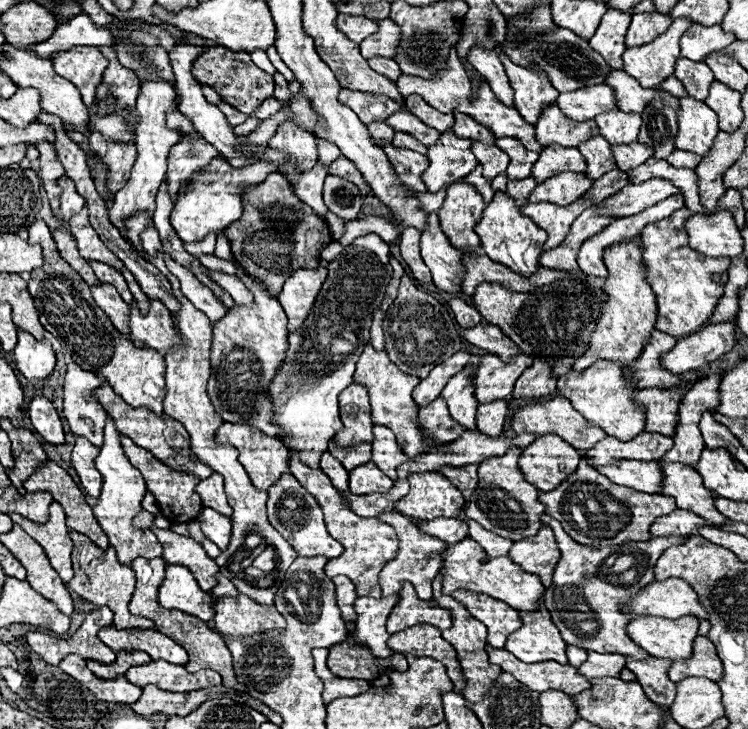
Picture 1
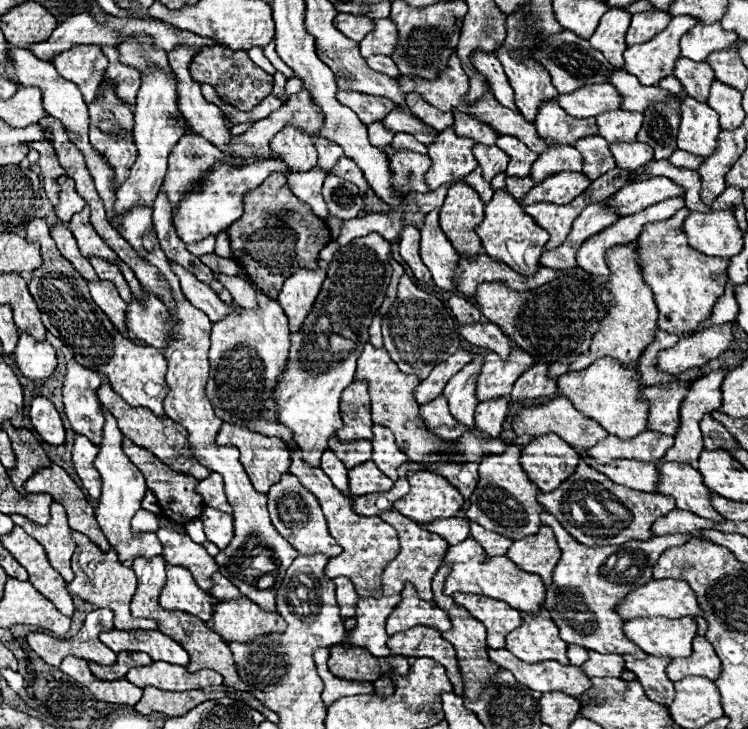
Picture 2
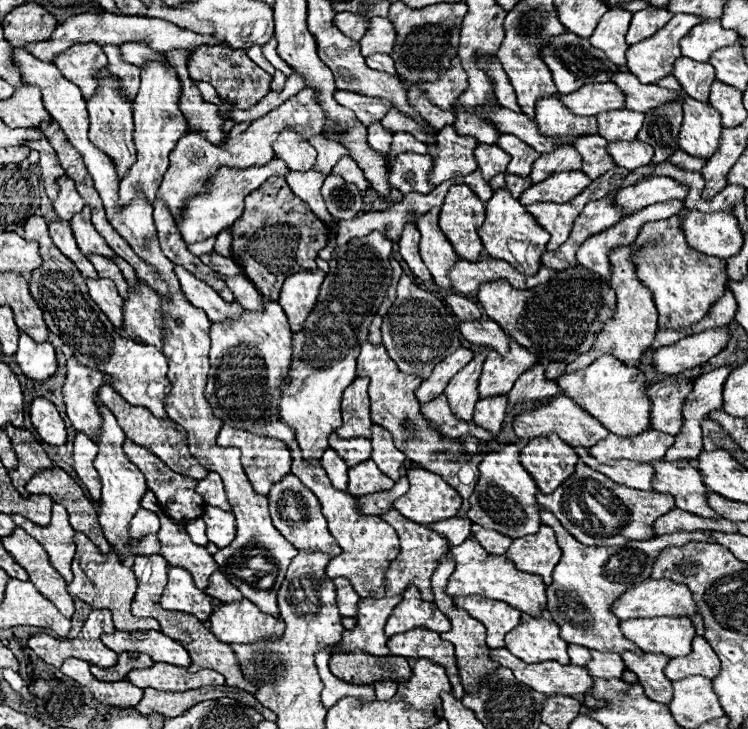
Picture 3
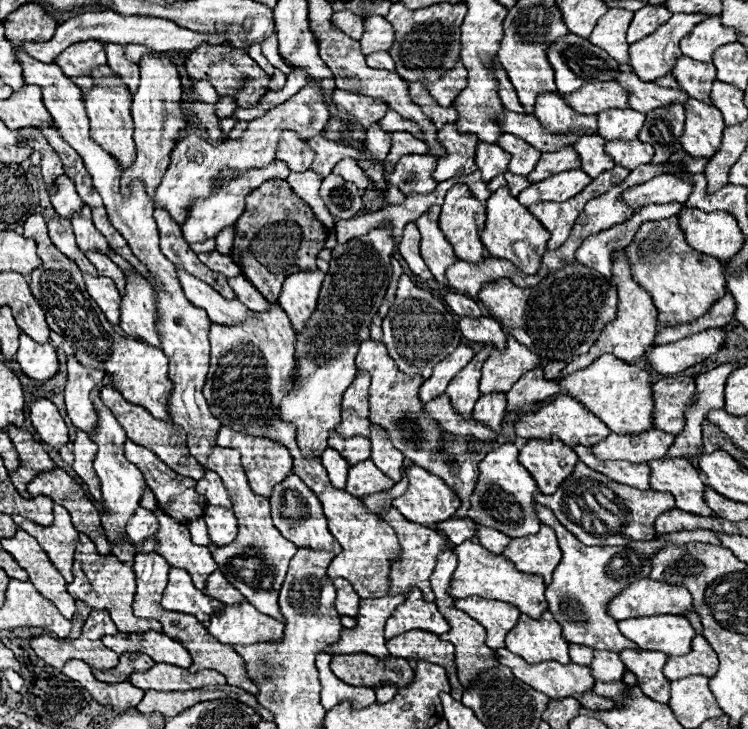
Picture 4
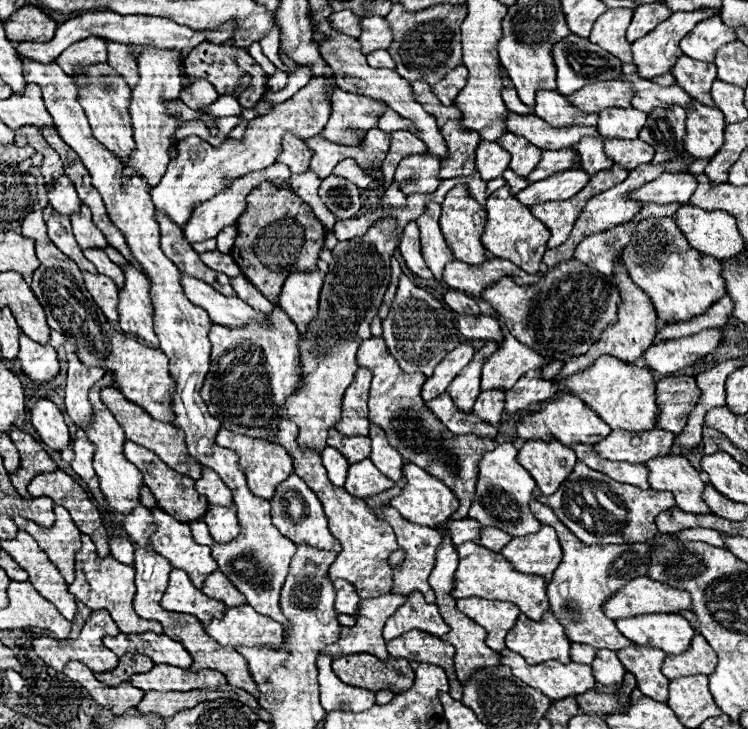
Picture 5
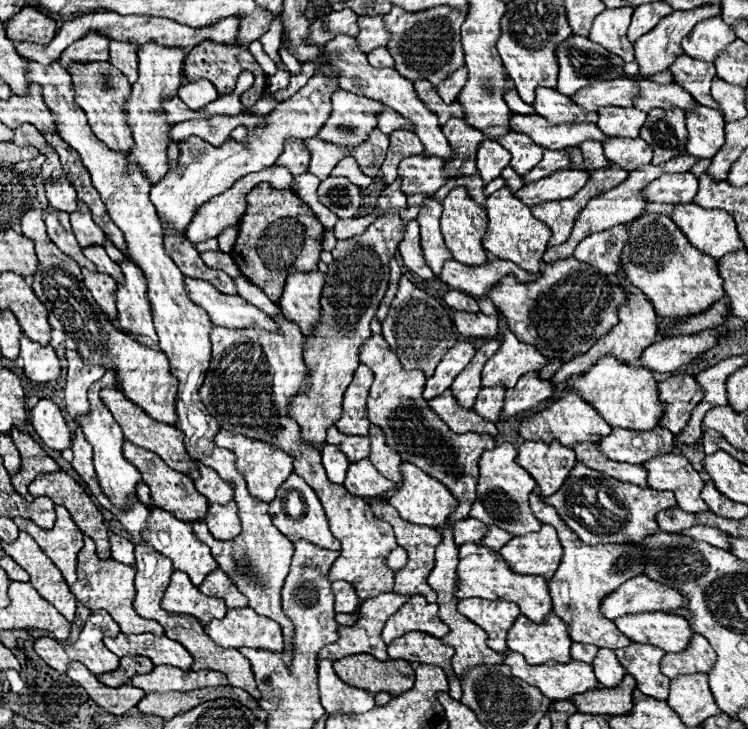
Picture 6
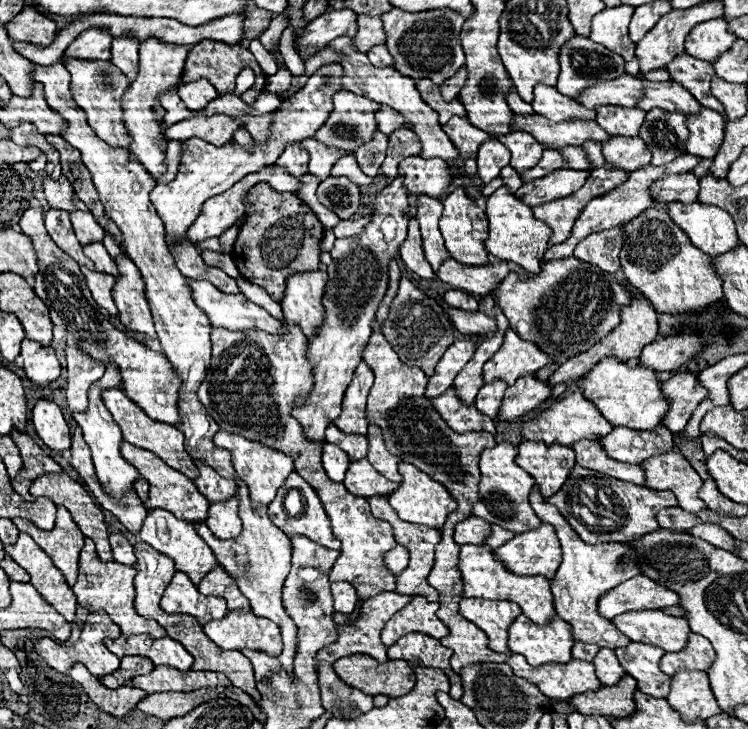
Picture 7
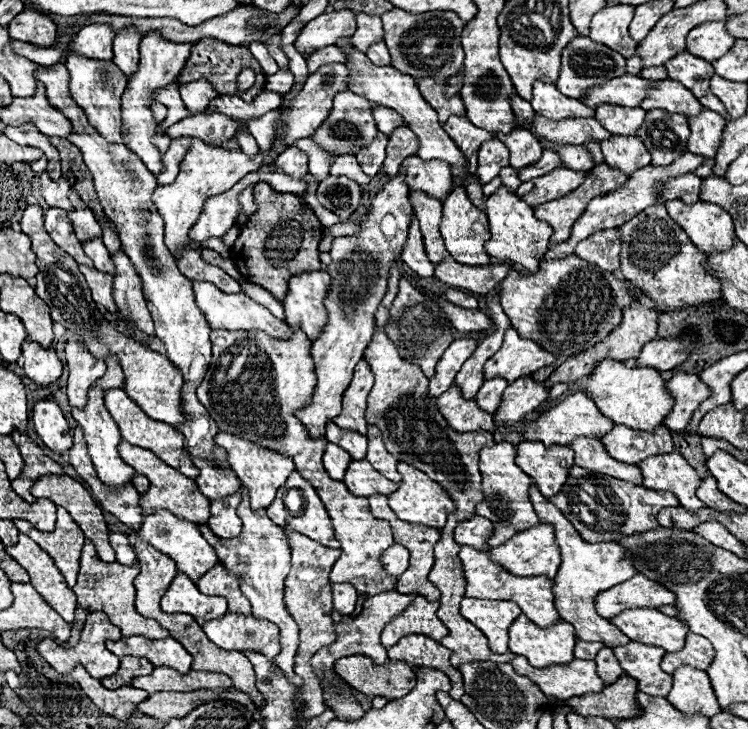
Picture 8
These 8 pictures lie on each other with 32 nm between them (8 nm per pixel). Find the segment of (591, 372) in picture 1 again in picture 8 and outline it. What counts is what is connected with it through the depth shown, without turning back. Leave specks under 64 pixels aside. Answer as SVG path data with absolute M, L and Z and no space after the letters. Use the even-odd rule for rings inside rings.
M602 360L586 382L588 396L596 402L598 410L614 424L622 424L634 430L650 432L658 428L674 406L672 394L666 390L666 380L654 368L626 368L616 360Z

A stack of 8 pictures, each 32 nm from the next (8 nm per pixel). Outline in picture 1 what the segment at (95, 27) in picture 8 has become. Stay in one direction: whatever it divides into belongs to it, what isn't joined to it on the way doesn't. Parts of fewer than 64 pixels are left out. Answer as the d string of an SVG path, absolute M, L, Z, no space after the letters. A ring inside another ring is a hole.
M74 46L74 50L54 54L52 62L54 70L70 80L80 90L84 104L90 106L96 100L96 86L108 66L102 52L96 46Z

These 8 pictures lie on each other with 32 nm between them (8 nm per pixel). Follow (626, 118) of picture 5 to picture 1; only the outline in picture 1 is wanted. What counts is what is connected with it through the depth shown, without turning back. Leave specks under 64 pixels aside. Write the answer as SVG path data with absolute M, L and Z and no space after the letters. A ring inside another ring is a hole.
M610 110L596 118L600 136L610 144L630 144L638 138L642 116L640 114L622 114L622 110Z

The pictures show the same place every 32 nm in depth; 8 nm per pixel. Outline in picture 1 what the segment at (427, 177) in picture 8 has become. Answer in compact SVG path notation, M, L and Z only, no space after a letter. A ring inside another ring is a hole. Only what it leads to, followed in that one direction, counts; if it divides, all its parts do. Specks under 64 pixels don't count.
M390 142L384 144L384 152L388 154L390 164L398 174L400 184L404 184L412 192L428 192L426 184L422 182L422 174L428 168L426 156L418 152L410 152L406 148L394 148Z

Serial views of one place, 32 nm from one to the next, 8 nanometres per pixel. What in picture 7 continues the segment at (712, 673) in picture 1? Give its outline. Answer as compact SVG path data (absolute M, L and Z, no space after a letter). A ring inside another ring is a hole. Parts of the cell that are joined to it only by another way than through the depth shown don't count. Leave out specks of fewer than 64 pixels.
M690 634L684 650L680 652L666 652L660 668L664 674L674 676L676 670L680 668L690 668L690 670L708 670L716 658L714 648L706 638L700 634Z

